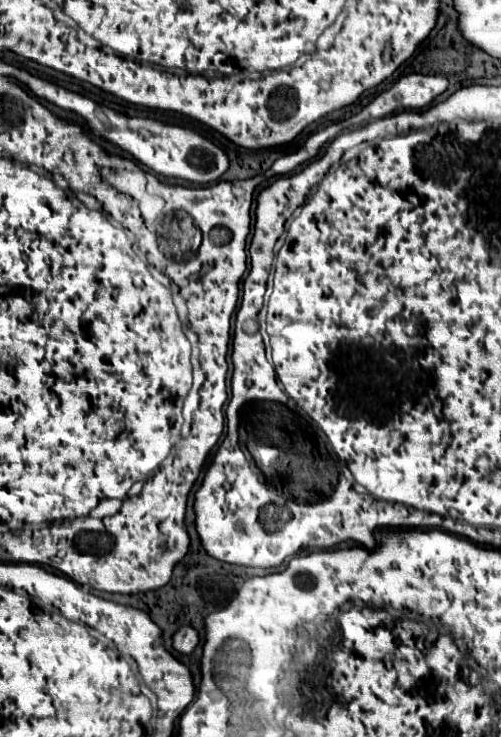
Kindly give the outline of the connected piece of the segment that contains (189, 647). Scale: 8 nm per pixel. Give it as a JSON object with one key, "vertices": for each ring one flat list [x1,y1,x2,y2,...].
{"vertices":[[180,626,178,632,174,634,174,650,182,654,192,654,198,642,200,642,200,634,192,626]]}

